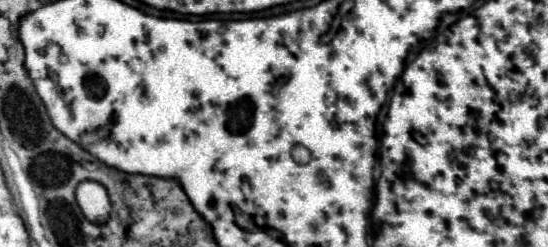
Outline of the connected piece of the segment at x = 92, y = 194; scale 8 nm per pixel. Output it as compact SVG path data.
M91 180L81 182L77 186L77 204L89 222L103 224L109 220L111 202L103 184Z

